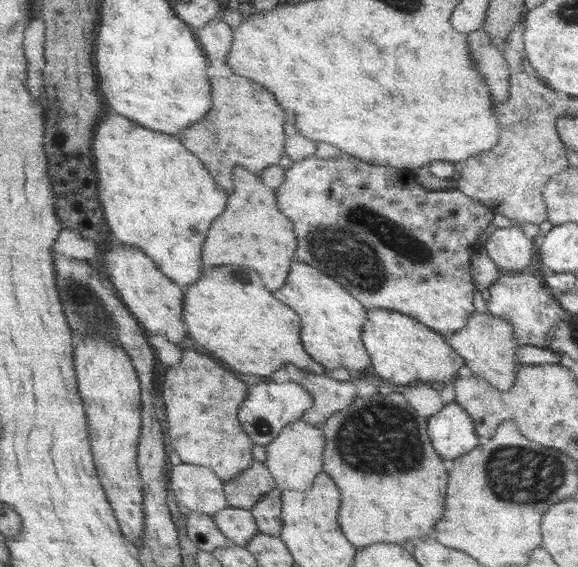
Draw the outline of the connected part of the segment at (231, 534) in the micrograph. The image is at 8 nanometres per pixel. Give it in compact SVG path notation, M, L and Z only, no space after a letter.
M229 506L215 516L218 526L235 544L248 547L251 540L259 535L260 527L252 510Z

